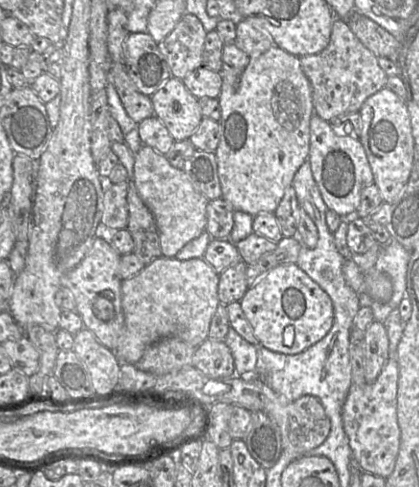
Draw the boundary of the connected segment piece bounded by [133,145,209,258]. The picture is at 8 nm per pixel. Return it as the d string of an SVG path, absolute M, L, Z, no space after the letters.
M142 146L135 153L133 182L140 198L154 216L162 257L175 258L186 244L205 231L209 200L195 188L189 175L173 167L165 155L150 146Z

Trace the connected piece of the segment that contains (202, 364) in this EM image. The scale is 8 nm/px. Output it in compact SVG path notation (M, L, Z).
M210 338L197 346L192 365L213 378L229 378L236 375L234 358L229 347L223 341Z

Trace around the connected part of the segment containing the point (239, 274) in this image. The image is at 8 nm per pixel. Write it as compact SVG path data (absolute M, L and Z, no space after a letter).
M240 260L219 274L218 298L221 304L240 302L249 289L248 264Z

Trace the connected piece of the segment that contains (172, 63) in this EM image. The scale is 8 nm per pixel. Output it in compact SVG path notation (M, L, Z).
M186 13L158 43L158 49L166 58L172 77L182 80L193 70L202 67L206 34L199 18Z

